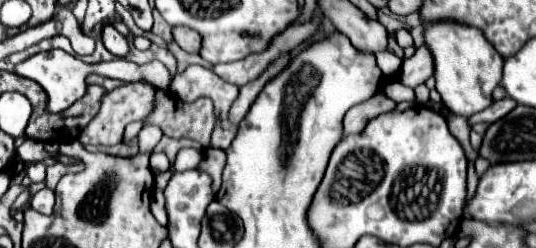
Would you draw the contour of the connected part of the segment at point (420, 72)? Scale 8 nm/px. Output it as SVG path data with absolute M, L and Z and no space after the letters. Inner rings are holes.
M419 47L415 49L415 55L411 59L405 59L403 61L403 67L401 67L401 83L415 89L417 85L425 83L425 79L429 79L433 75L433 55L429 49Z

